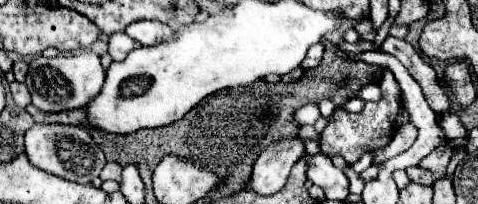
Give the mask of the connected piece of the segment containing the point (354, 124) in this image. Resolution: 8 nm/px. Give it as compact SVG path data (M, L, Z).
M383 70L381 74L381 84L379 84L383 98L381 102L367 102L365 108L357 114L347 112L343 108L337 108L333 112L333 120L325 126L321 134L321 152L327 156L341 156L345 162L357 162L365 152L375 150L375 148L385 148L393 134L395 134L395 118L401 112L401 91L392 72Z

